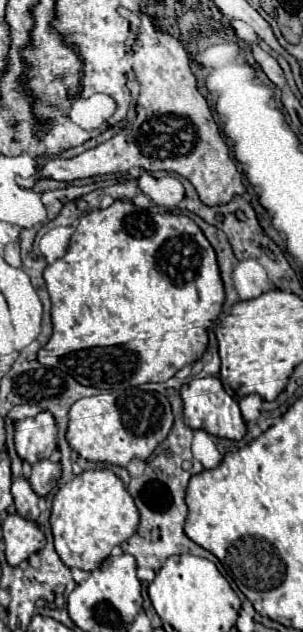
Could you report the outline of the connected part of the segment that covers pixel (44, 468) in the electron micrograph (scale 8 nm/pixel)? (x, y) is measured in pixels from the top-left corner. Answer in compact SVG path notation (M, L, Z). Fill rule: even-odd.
M45 459L45 461L39 461L39 463L33 465L29 483L31 483L33 491L35 491L39 497L45 497L45 495L57 485L59 477L61 477L61 465Z

